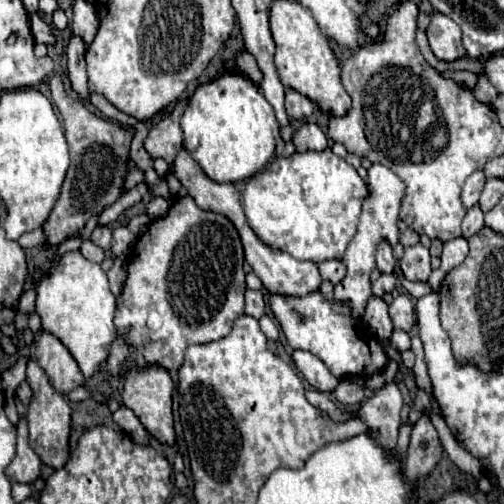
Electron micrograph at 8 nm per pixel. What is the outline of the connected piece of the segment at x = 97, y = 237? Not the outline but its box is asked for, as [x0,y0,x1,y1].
[91,226,111,252]

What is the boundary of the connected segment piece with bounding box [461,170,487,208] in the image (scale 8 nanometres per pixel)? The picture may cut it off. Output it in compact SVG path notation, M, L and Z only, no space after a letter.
M477 170L477 172L473 172L473 174L467 178L467 182L465 182L465 186L463 186L463 194L461 194L461 200L463 200L465 208L471 208L471 204L477 204L477 202L479 202L479 194L481 194L481 190L483 190L485 180L487 180L487 178L485 178L483 170Z

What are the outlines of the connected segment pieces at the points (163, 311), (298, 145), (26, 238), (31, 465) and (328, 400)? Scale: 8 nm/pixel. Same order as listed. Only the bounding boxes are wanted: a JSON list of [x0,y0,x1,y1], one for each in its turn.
[[113,196,245,370],[293,122,327,152],[17,228,45,248],[5,424,41,484],[305,390,351,420]]

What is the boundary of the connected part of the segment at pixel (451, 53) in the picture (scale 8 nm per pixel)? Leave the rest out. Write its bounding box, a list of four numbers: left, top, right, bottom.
[427,12,465,62]

